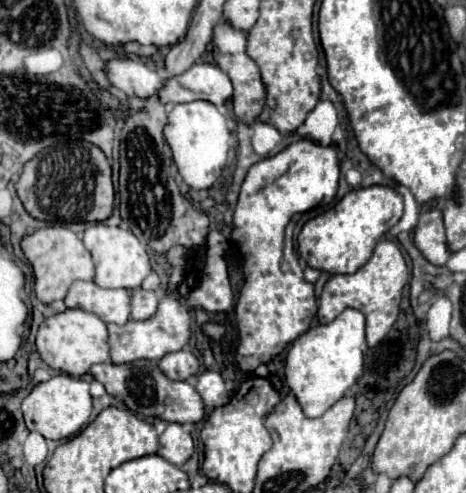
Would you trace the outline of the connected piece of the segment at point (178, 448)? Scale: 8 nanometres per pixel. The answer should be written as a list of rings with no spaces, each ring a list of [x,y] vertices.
[[[168,423],[166,431],[160,435],[160,447],[158,455],[174,465],[184,465],[194,451],[192,437],[180,423]]]

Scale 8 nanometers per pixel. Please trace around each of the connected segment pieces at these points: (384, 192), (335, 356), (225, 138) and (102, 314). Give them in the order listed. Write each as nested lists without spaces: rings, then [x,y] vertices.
[[[372,185],[354,189],[344,195],[332,209],[320,213],[302,227],[298,235],[298,253],[312,269],[328,271],[332,275],[356,273],[370,259],[376,243],[384,237],[384,233],[400,221],[402,209],[402,195],[390,187]]]
[[[356,309],[342,311],[332,323],[310,327],[292,343],[286,357],[286,383],[308,417],[320,417],[358,381],[364,371],[364,351],[364,315]]]
[[[208,101],[174,105],[164,127],[164,137],[172,149],[172,159],[178,167],[178,173],[190,189],[208,189],[222,175],[230,149],[230,131],[226,117],[216,109],[216,105]]]
[[[76,281],[66,295],[68,307],[98,315],[104,323],[124,325],[130,319],[130,297],[126,289],[102,289],[94,281]]]

